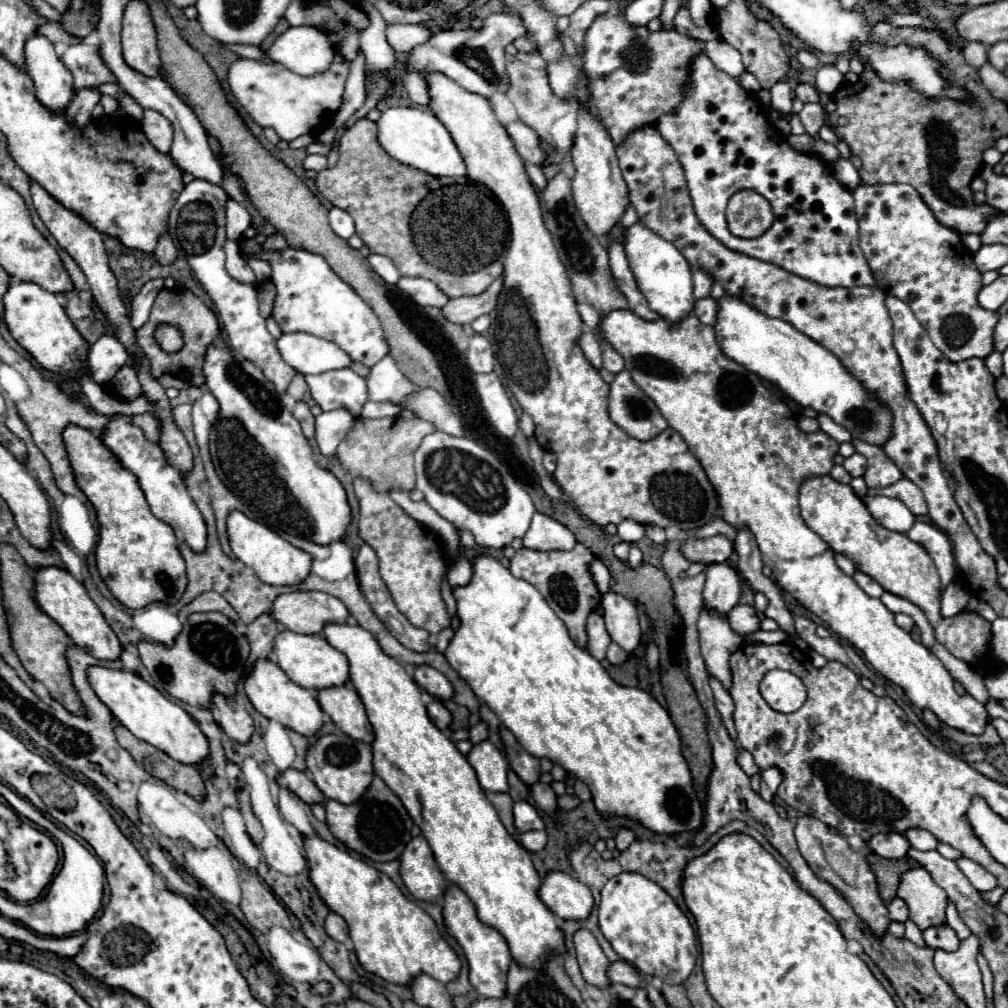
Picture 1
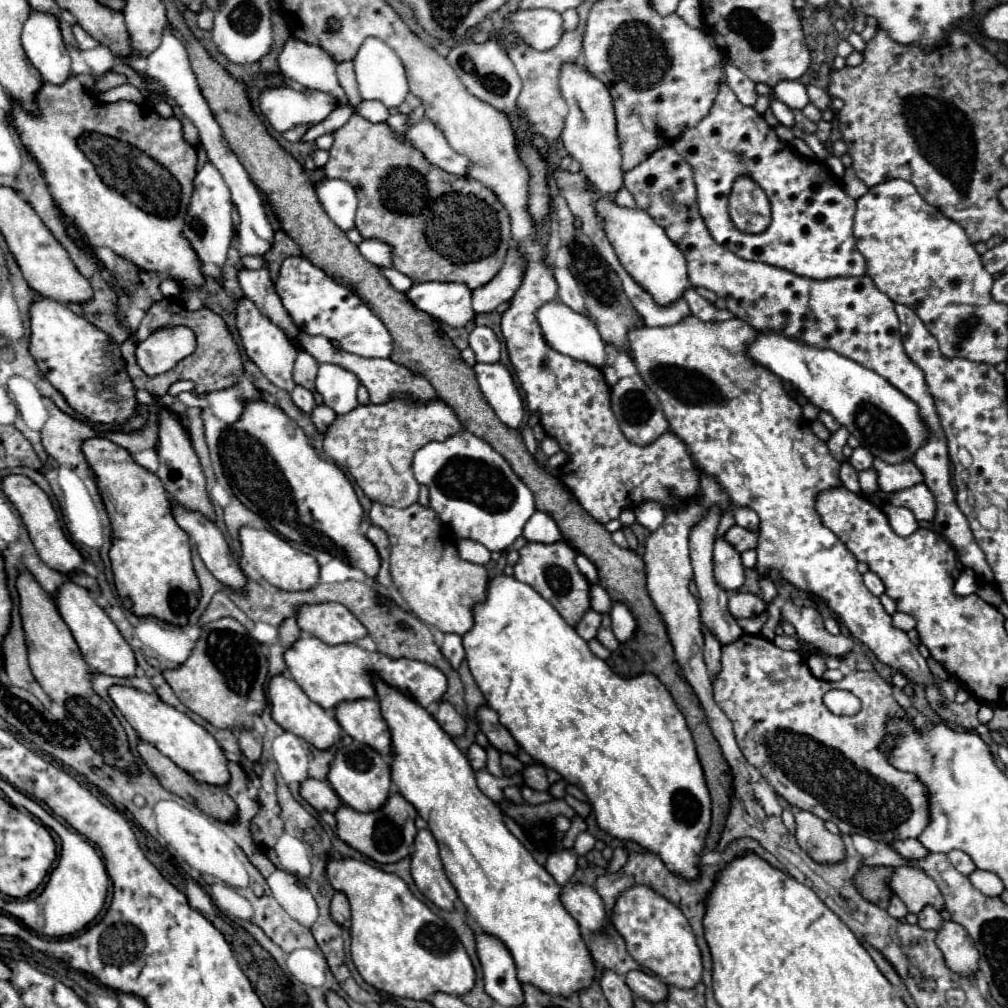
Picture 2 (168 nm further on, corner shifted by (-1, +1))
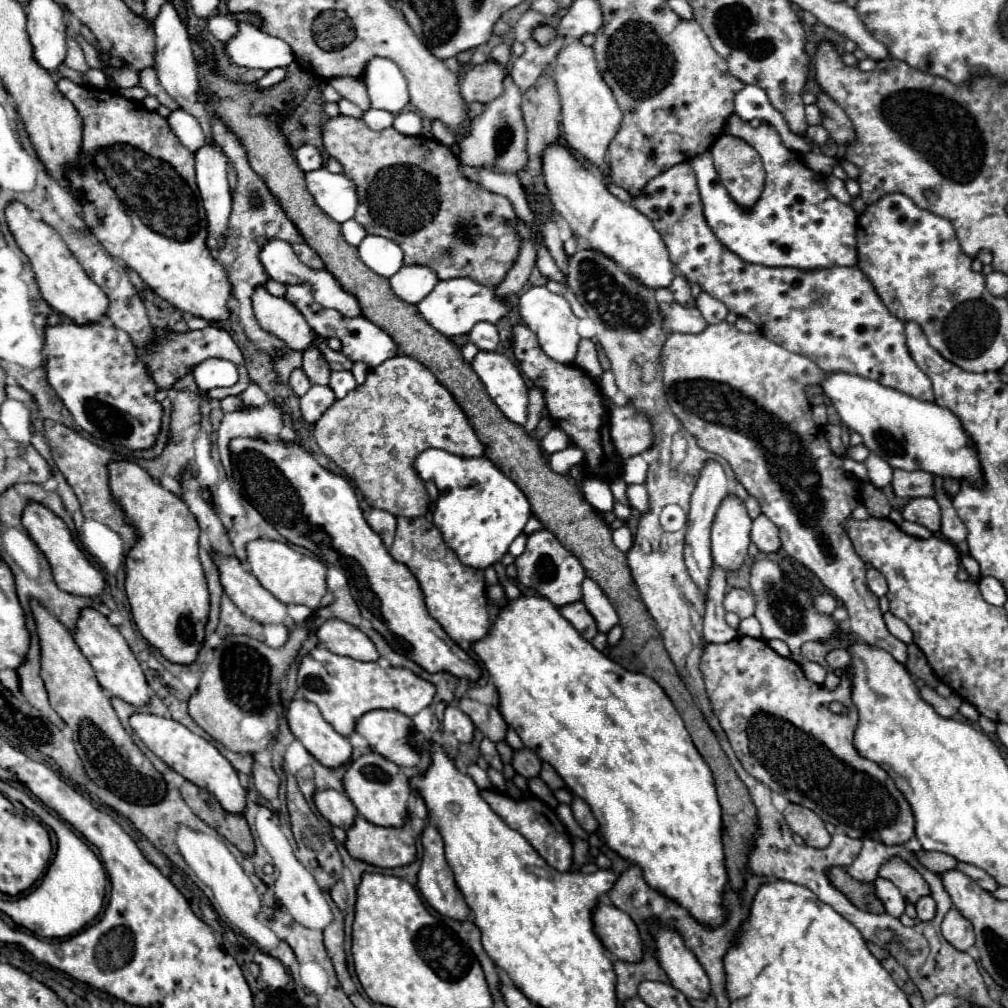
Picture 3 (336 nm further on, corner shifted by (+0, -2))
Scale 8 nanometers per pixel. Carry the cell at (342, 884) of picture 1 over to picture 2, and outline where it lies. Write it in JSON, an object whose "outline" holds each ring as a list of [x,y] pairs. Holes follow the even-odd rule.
{"outline":[[[330,859],[326,869],[328,869],[328,879],[332,887],[336,891],[346,893],[350,899],[352,961],[368,985],[388,995],[402,997],[402,999],[414,999],[414,1001],[426,1001],[434,993],[448,993],[448,995],[462,997],[472,991],[476,983],[476,971],[474,971],[474,965],[464,945],[454,935],[454,931],[438,915],[434,915],[428,909],[426,903],[414,897],[414,893],[408,889],[408,885],[398,875],[386,873],[378,867],[372,867],[356,859]]]}

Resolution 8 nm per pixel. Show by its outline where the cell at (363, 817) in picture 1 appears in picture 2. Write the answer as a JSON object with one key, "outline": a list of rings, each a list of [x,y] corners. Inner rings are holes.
{"outline":[[[394,793],[388,803],[374,811],[374,813],[360,813],[352,807],[342,805],[336,811],[336,821],[338,821],[338,837],[348,843],[350,847],[354,847],[356,851],[360,851],[362,855],[370,857],[372,861],[384,865],[384,863],[396,863],[400,859],[404,859],[410,853],[410,847],[414,843],[414,837],[418,833],[414,819],[416,819],[416,809],[412,807],[412,803],[408,803],[402,795]]]}

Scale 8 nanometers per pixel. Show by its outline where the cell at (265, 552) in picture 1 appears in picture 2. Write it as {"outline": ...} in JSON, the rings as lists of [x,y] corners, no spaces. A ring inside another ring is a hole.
{"outline":[[[242,527],[240,543],[242,543],[244,561],[248,565],[252,565],[264,581],[272,583],[274,587],[278,587],[282,591],[306,591],[306,589],[312,589],[320,579],[320,565],[312,555],[294,549],[288,541],[284,541],[280,535],[276,535],[268,529],[258,531],[252,527]]]}

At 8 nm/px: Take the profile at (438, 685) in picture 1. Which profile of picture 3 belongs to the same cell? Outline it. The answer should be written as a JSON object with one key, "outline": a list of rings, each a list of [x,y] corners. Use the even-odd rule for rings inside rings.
{"outline":[[[315,646],[301,658],[297,684],[297,694],[313,702],[321,710],[323,718],[343,736],[349,736],[355,730],[357,718],[369,710],[387,708],[405,716],[415,716],[419,710],[427,708],[435,696],[435,686],[407,668],[383,668],[379,662],[361,662],[333,654],[325,646]]]}

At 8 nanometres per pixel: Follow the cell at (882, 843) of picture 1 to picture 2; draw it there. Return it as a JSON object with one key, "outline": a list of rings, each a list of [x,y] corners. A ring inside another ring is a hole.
{"outline":[[[906,839],[906,841],[896,841],[894,849],[906,857],[906,859],[924,859],[924,855],[928,855],[930,851],[918,841],[918,839]]]}

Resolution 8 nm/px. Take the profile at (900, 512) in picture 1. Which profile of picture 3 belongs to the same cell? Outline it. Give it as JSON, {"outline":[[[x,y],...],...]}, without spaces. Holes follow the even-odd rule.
{"outline":[[[903,520],[903,522],[899,524],[899,528],[901,528],[905,534],[917,536],[917,538],[931,538],[931,536],[933,536],[933,534],[931,534],[931,530],[927,530],[925,526],[915,524],[915,522],[907,522],[907,520]]]}

